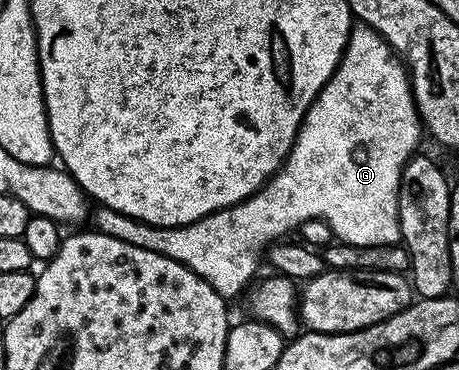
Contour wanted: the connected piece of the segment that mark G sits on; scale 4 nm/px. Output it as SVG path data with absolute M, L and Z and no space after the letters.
M358 23L350 30L346 50L336 71L328 83L324 83L312 107L308 107L285 163L258 192L240 203L209 213L190 225L173 227L147 225L115 209L98 207L92 213L93 228L104 235L112 235L112 239L132 243L132 247L144 247L168 259L176 259L176 263L200 275L200 279L210 284L220 296L233 299L241 295L250 280L255 280L258 252L262 248L263 252L271 243L290 235L293 229L294 232L301 230L308 219L320 219L328 223L335 238L347 245L372 247L399 244L402 232L398 218L398 188L402 168L415 156L417 149L414 148L421 137L424 137L424 126L422 118L418 116L405 64L379 33Z

